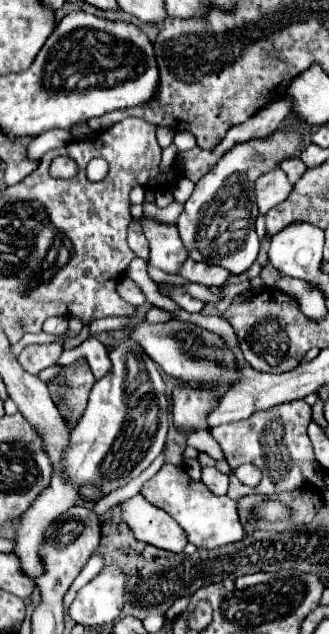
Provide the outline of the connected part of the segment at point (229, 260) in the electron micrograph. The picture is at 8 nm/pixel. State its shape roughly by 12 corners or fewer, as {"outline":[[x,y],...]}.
{"outline":[[299,127],[235,145],[179,217],[191,259],[245,273],[259,253],[253,181]]}

